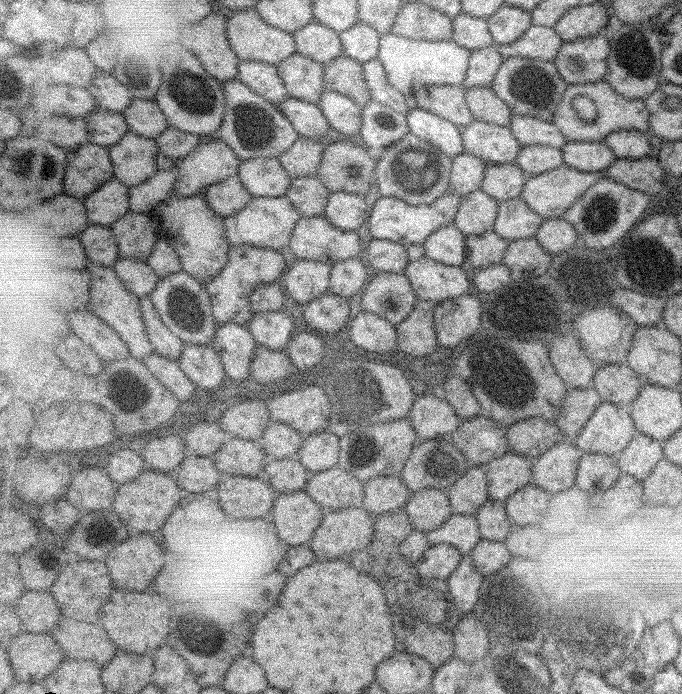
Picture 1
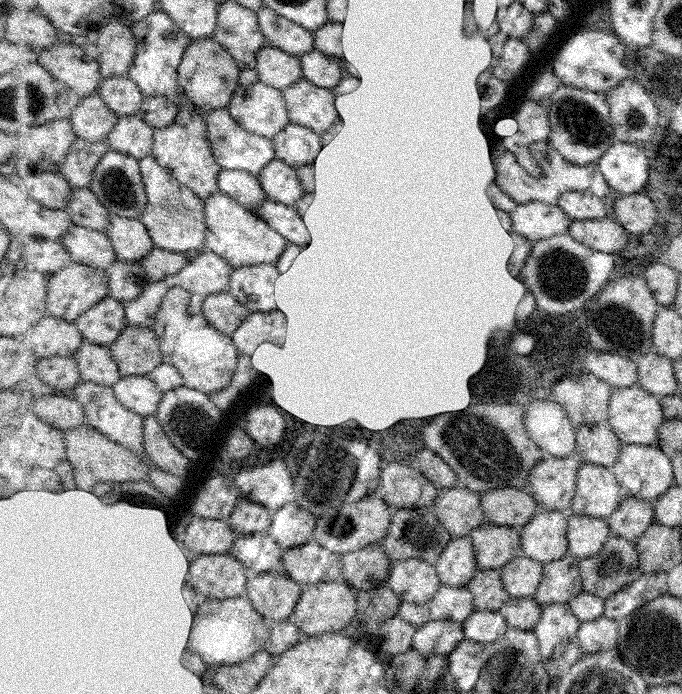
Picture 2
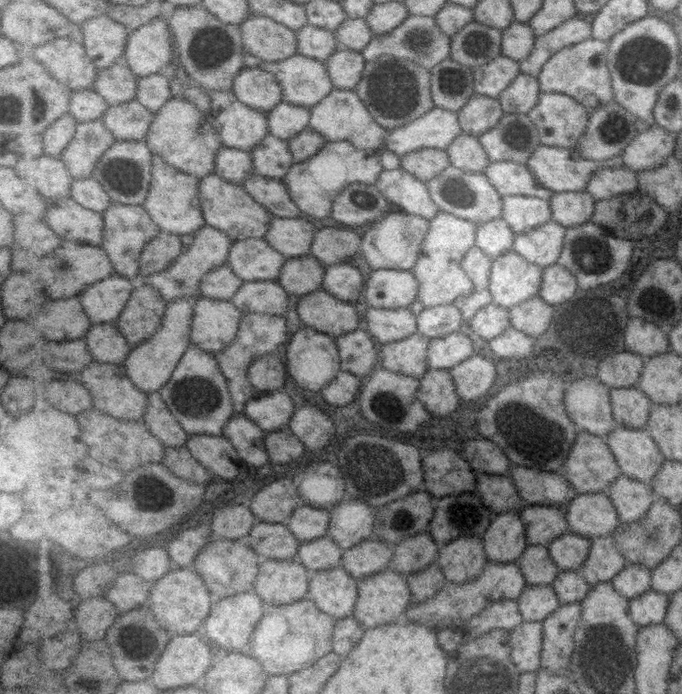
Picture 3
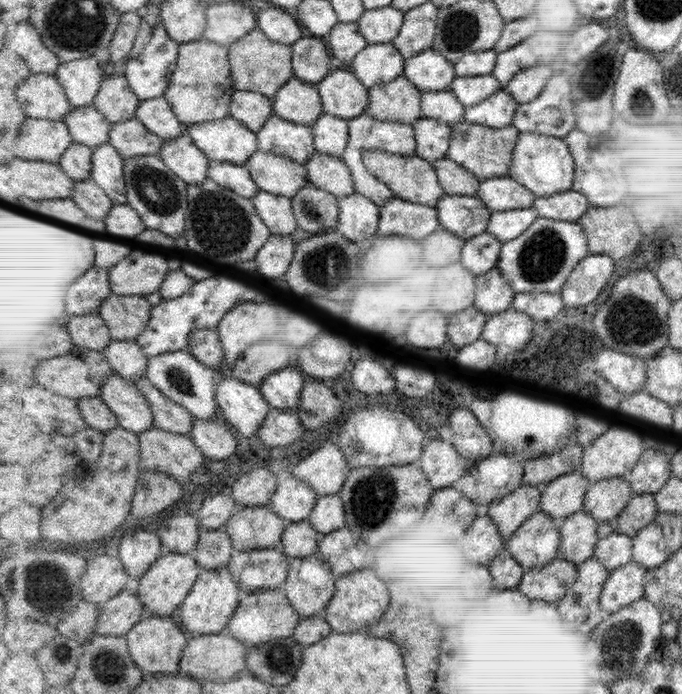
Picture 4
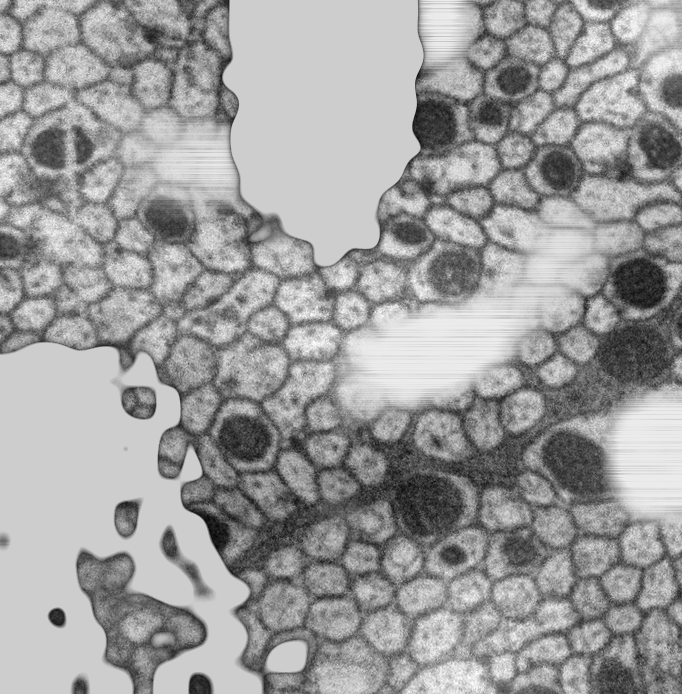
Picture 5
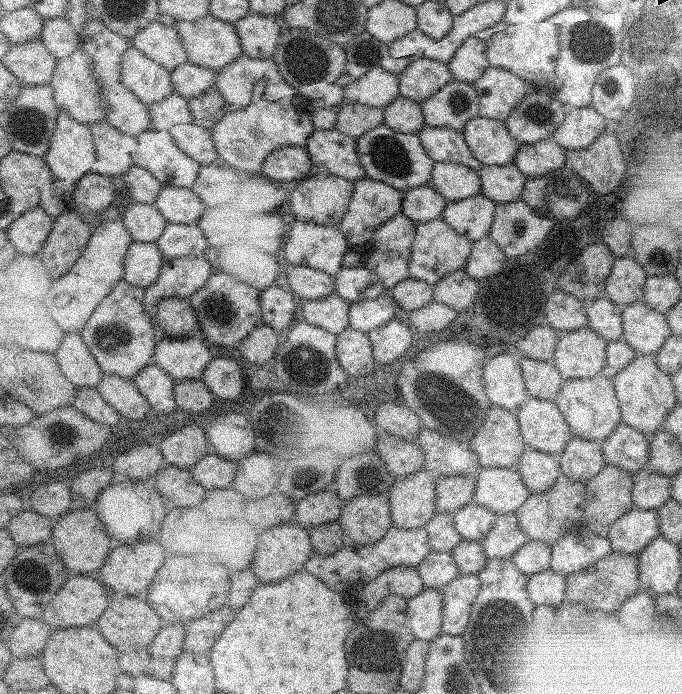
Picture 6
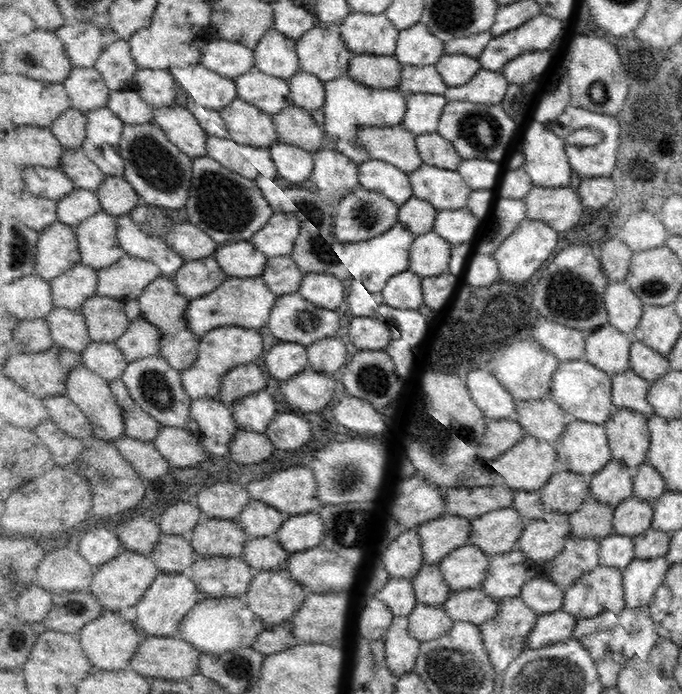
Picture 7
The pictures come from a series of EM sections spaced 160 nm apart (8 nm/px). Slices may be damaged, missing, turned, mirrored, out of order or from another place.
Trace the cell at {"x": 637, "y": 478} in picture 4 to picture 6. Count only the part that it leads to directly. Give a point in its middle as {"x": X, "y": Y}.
{"x": 584, "y": 460}

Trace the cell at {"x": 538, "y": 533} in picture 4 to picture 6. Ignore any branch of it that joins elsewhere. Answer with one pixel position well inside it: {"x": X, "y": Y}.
{"x": 475, "y": 523}

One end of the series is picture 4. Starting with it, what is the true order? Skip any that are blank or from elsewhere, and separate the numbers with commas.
4, 7, 1, 2, 5, 3, 6

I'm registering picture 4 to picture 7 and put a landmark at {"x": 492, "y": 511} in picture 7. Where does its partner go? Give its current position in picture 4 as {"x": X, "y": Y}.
{"x": 562, "y": 472}

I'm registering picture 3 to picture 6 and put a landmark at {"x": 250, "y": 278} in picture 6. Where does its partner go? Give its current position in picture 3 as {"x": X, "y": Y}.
{"x": 328, "y": 323}

